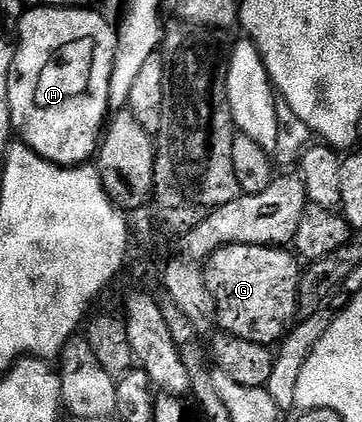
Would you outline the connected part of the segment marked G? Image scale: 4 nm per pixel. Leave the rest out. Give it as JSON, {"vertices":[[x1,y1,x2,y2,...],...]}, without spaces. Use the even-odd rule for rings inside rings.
{"vertices":[[232,244,223,246,209,257,204,270,205,285,215,300,216,323,219,328,221,324,222,333,273,346,289,332,297,316,297,295,303,271,292,251,281,246,264,248,258,244]]}

